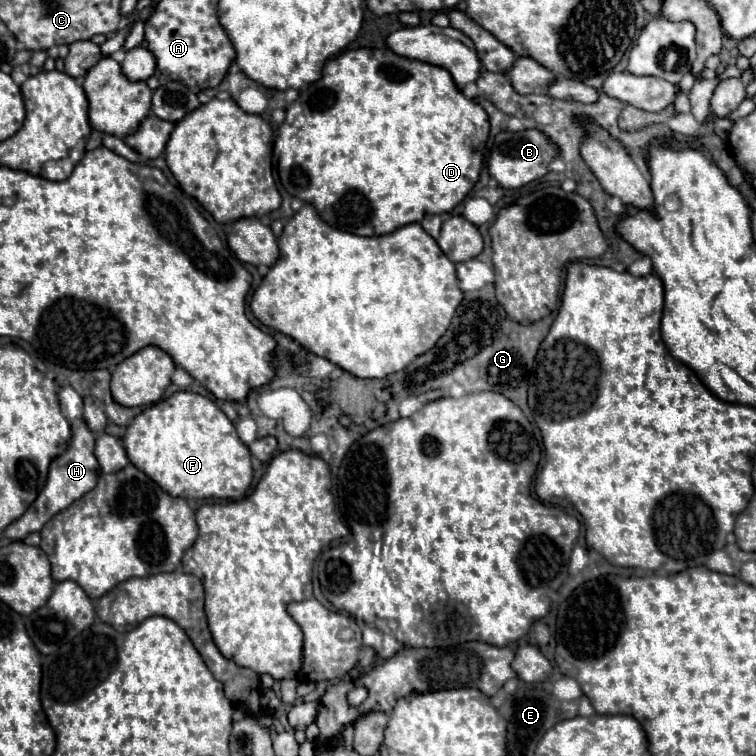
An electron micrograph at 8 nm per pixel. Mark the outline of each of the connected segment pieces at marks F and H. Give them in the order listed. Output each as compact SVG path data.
M176 392L170 398L146 408L138 414L128 426L122 444L130 462L150 476L164 492L180 498L222 498L222 500L240 500L252 484L252 462L248 446L238 438L234 424L226 414L210 400L194 392Z
M82 418L72 420L72 440L70 446L66 448L64 454L60 454L58 458L52 460L50 464L50 472L48 472L48 482L42 488L42 492L38 494L38 498L32 502L32 508L28 512L24 512L24 516L20 516L18 520L14 520L8 528L6 528L6 536L10 540L24 540L30 532L40 532L42 526L60 510L68 508L74 500L78 500L80 496L84 496L86 492L90 492L100 476L100 464L94 456L94 442L96 436L94 432L86 426L86 422Z

